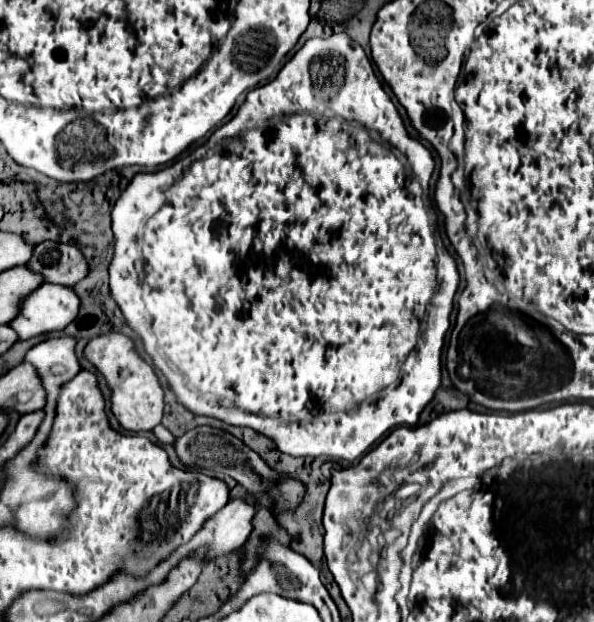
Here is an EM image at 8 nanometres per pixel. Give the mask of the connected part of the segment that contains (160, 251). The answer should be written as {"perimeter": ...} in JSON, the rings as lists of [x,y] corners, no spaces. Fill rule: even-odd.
{"perimeter":[[[345,32],[333,34],[329,38],[311,38],[281,68],[275,80],[251,90],[237,114],[227,124],[217,128],[217,132],[213,132],[203,146],[195,148],[189,156],[181,158],[165,170],[159,170],[155,174],[137,174],[131,180],[131,184],[113,206],[115,248],[109,264],[111,298],[121,308],[127,325],[143,340],[145,352],[167,378],[169,390],[175,392],[177,402],[191,414],[211,416],[233,426],[253,428],[255,432],[271,438],[275,446],[289,456],[329,456],[335,460],[353,462],[361,458],[387,430],[405,424],[415,426],[421,412],[433,400],[435,392],[441,386],[439,356],[445,334],[449,330],[449,314],[453,310],[453,298],[460,276],[455,260],[444,248],[438,250],[437,261],[437,246],[429,220],[429,206],[423,202],[423,198],[429,196],[429,181],[433,170],[433,154],[427,146],[409,136],[397,106],[391,102],[389,94],[377,80],[361,44],[351,40]],[[335,114],[343,114],[343,118],[351,118],[355,122],[343,120]],[[413,186],[420,187],[418,191],[421,193],[417,194],[421,196],[413,194]],[[139,214],[151,214],[151,218],[147,218],[147,222],[139,222]],[[405,362],[407,370],[403,372]]]}

